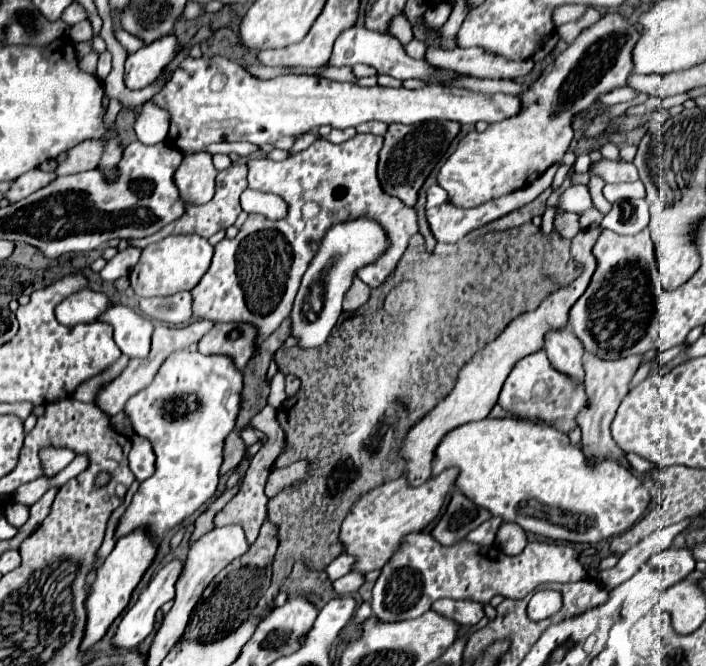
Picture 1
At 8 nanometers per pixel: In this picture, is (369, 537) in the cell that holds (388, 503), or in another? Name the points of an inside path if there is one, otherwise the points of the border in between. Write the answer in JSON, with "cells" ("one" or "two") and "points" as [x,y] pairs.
{"cells":"one","points":[[376,524],[376,539]]}

